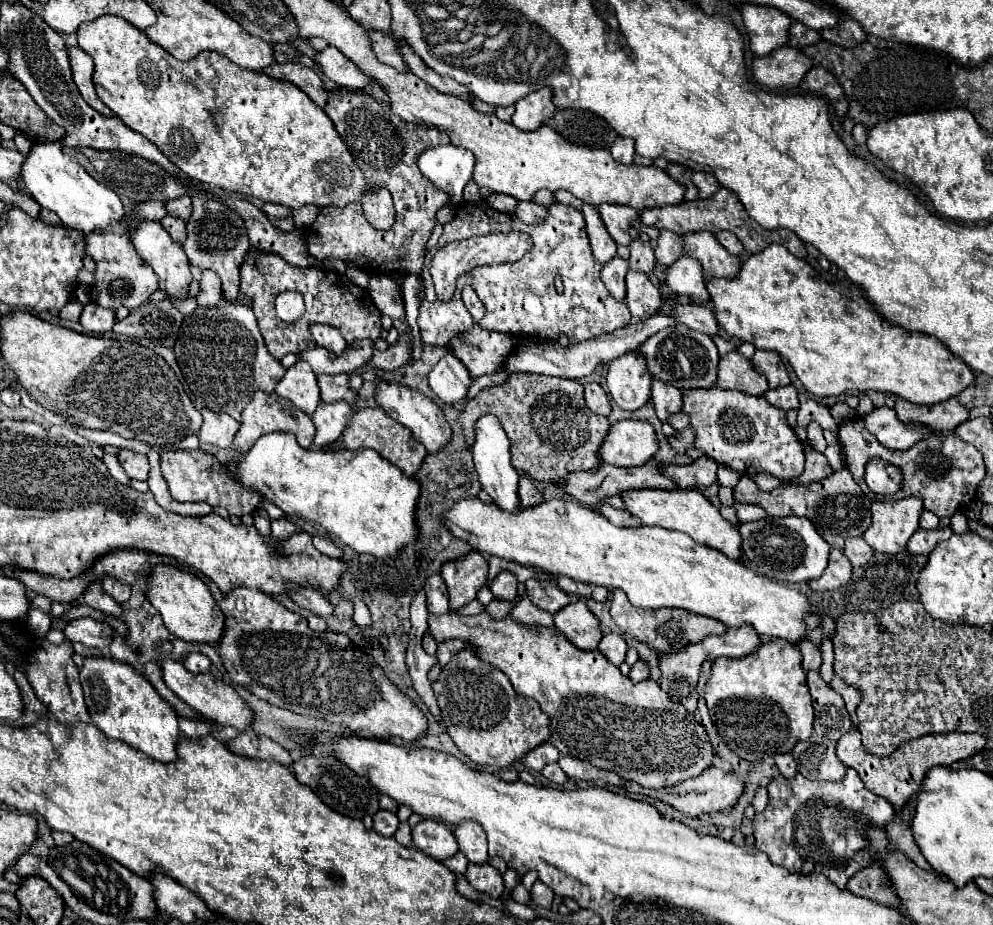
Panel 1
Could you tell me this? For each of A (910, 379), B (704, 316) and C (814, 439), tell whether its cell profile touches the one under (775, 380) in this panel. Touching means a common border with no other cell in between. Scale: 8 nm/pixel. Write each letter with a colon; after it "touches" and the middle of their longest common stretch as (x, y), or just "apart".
A: touches (773, 351)
B: apart
C: apart

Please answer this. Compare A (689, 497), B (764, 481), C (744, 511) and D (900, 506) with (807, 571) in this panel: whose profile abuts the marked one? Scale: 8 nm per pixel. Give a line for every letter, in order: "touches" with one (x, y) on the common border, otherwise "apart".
A: touches (741, 538)
B: apart
C: touches (753, 520)
D: apart

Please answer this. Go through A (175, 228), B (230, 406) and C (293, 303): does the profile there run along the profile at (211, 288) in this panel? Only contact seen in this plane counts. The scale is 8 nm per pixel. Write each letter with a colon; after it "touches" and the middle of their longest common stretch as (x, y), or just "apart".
A: apart
B: touches (210, 305)
C: apart

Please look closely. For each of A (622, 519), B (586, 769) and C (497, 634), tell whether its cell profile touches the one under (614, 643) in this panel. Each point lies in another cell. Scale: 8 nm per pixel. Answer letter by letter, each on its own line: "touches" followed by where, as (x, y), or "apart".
A: apart
B: apart
C: touches (606, 658)

